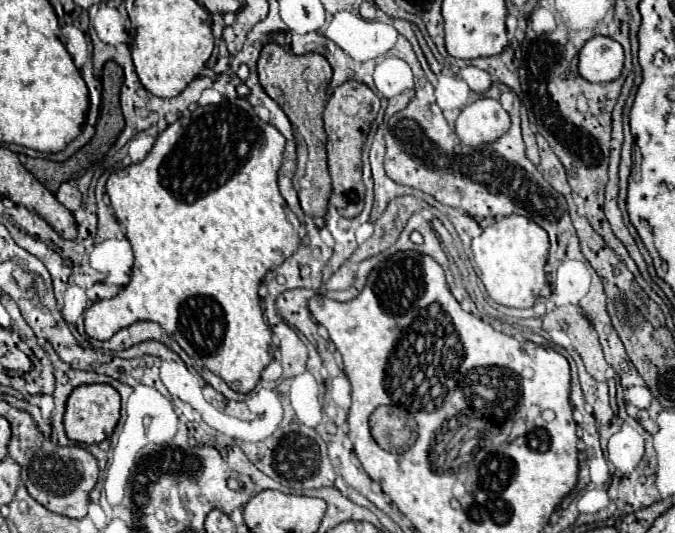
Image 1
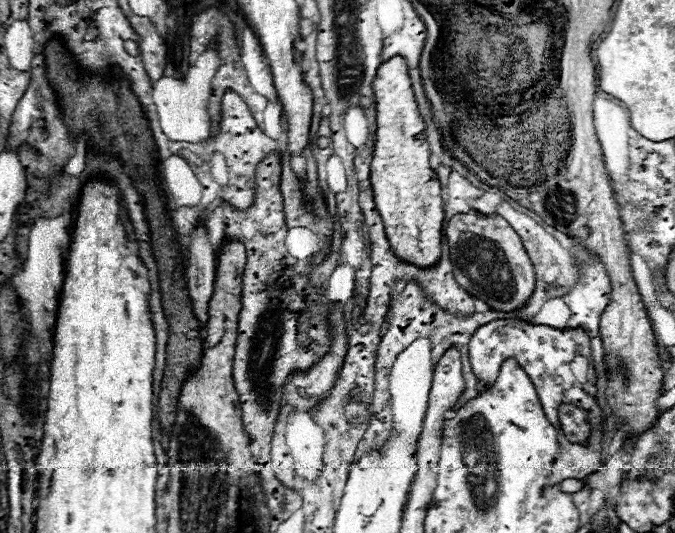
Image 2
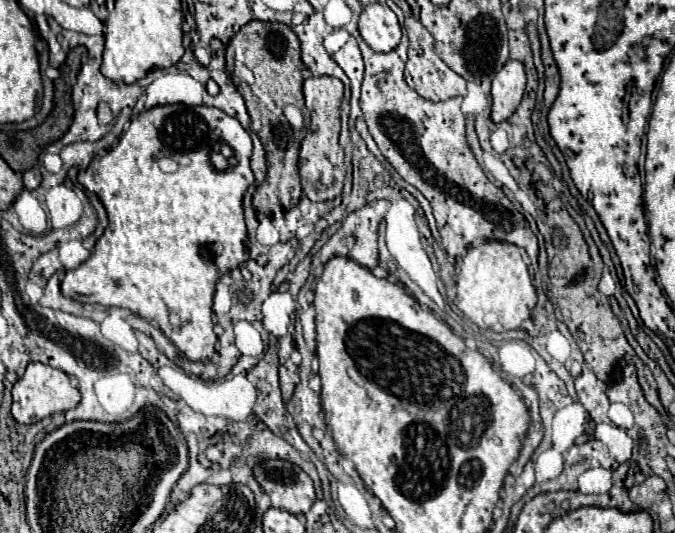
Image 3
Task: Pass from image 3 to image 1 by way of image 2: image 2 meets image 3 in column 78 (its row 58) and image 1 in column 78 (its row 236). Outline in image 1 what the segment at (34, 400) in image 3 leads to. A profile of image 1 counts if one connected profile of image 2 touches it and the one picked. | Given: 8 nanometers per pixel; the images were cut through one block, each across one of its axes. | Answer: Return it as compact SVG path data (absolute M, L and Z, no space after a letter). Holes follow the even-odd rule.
M110 384L78 386L68 398L66 414L64 414L64 426L66 426L66 434L72 442L98 444L114 432L118 420L120 420L120 394Z

